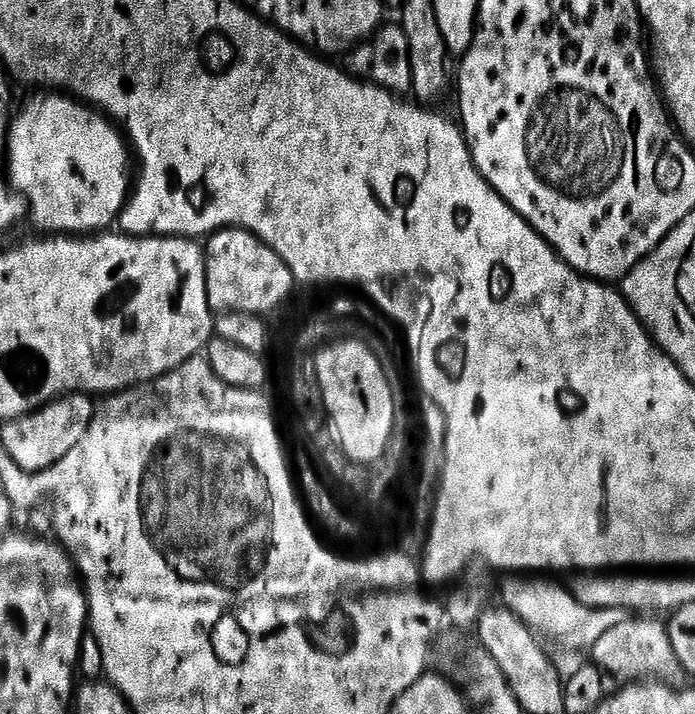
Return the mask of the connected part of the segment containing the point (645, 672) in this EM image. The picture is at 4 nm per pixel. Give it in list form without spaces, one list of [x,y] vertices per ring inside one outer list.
[[[631,618],[620,626],[614,626],[612,630],[606,631],[602,638],[598,639],[595,646],[590,651],[591,659],[594,661],[596,668],[600,672],[607,674],[609,677],[617,676],[620,682],[636,682],[641,678],[668,678],[672,671],[677,671],[678,665],[676,655],[670,646],[668,629],[663,623],[660,624],[656,618]]]

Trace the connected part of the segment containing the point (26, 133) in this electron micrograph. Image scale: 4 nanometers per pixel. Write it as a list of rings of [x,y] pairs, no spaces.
[[[60,94],[64,96],[36,96],[33,100],[28,100],[24,104],[24,109],[21,110],[20,113],[13,115],[11,117],[9,126],[8,126],[8,151],[6,153],[6,159],[8,159],[8,173],[6,173],[7,179],[10,181],[11,187],[15,189],[17,193],[20,192],[22,195],[28,199],[28,208],[32,211],[32,220],[36,224],[41,224],[42,227],[45,228],[45,233],[48,234],[100,234],[103,233],[105,230],[111,229],[108,228],[117,223],[120,218],[120,211],[124,208],[124,203],[128,201],[130,195],[130,176],[128,180],[128,156],[130,160],[130,148],[129,145],[126,143],[125,137],[121,135],[118,131],[117,125],[113,123],[111,119],[105,118],[99,111],[93,110],[91,107],[85,106],[83,103],[77,102],[71,95],[68,94]]]

